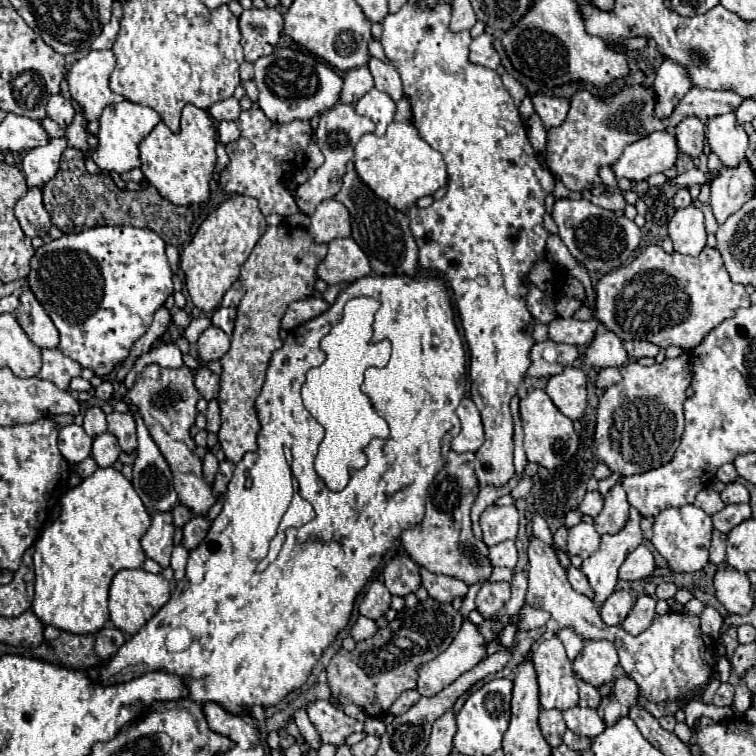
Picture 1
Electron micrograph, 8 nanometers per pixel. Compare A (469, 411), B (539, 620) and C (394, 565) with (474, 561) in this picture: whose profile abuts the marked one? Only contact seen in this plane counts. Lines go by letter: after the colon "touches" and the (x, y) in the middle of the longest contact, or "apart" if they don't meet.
A: touches (461, 453)
B: apart
C: touches (412, 559)

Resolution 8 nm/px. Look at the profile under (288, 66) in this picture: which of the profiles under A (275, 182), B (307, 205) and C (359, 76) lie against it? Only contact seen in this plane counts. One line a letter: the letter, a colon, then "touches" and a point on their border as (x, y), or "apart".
A: touches (276, 121)
B: touches (329, 109)
C: touches (341, 89)

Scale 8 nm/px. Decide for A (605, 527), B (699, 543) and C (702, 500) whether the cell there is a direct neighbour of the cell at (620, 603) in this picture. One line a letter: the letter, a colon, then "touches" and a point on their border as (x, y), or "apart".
A: apart
B: apart
C: apart

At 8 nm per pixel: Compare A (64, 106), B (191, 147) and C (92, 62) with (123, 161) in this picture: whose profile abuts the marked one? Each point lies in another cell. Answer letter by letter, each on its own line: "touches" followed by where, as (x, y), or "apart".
A: apart
B: touches (141, 140)
C: touches (108, 105)

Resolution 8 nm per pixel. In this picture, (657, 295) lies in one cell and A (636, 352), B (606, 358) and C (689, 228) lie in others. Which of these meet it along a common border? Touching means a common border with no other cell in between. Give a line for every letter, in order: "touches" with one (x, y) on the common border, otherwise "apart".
A: touches (645, 339)
B: touches (614, 333)
C: touches (690, 255)

